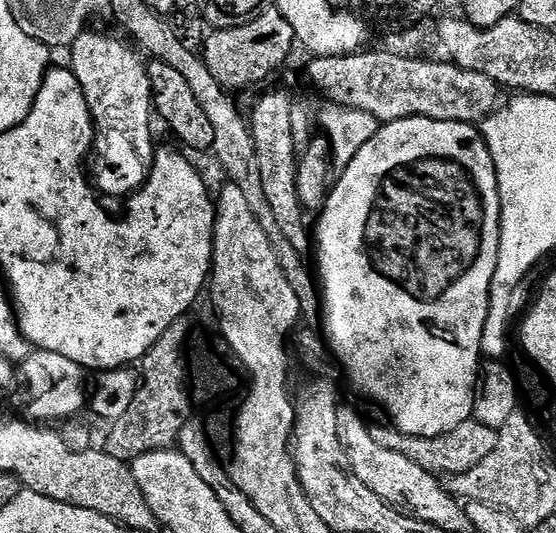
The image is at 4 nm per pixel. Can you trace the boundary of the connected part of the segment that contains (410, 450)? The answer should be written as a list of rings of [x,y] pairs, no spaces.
[[[474,418],[461,422],[461,426],[440,436],[407,436],[394,426],[386,427],[375,426],[370,429],[373,438],[377,438],[377,446],[385,446],[385,450],[397,450],[397,454],[405,454],[405,458],[417,462],[421,470],[429,470],[440,478],[465,474],[473,470],[477,462],[482,462],[484,458],[489,458],[489,454],[493,454],[493,446],[497,446],[499,437],[496,429],[485,426]]]

